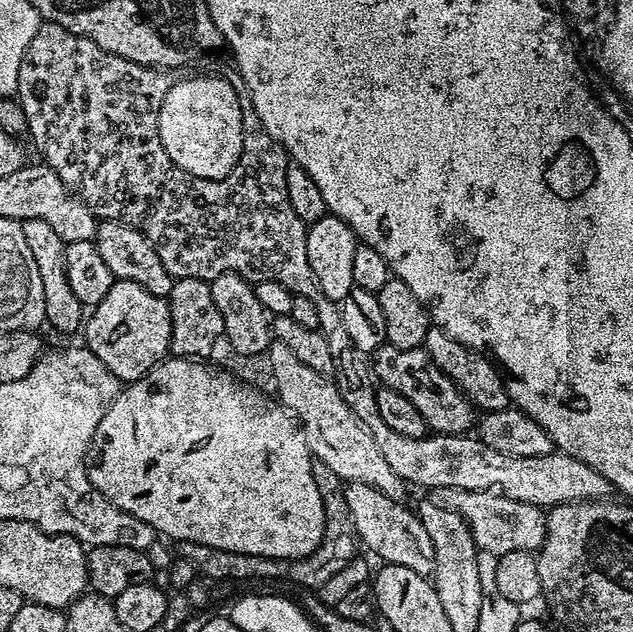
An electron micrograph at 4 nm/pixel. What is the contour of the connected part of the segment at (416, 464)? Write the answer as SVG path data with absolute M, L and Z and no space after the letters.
M47 22L41 23L38 34L34 34L34 39L30 41L30 46L26 46L26 54L22 58L22 66L18 70L16 96L18 97L20 109L24 112L24 117L28 123L26 129L27 135L32 135L32 140L36 143L37 150L44 155L41 156L43 163L47 164L49 168L54 169L58 174L58 178L62 178L62 182L69 192L77 196L100 220L118 220L122 224L129 224L131 228L138 229L152 243L154 250L158 254L158 258L162 258L162 266L166 266L166 270L172 277L178 280L182 278L198 278L199 280L211 282L214 278L218 278L218 274L233 272L253 285L258 282L266 282L267 280L270 282L282 282L282 286L286 286L286 290L290 290L293 296L310 298L310 302L314 302L314 310L318 313L318 322L320 323L319 329L326 338L326 346L330 346L330 355L334 357L334 366L336 367L334 383L337 390L342 394L342 402L346 402L346 406L350 406L350 410L362 421L366 426L366 430L370 430L370 438L374 438L378 450L382 453L382 458L386 458L390 470L394 470L394 474L398 478L402 478L405 485L412 486L412 484L417 484L420 488L428 488L427 490L457 488L458 490L474 490L475 492L501 492L503 496L509 496L518 502L532 504L541 510L547 510L556 504L609 499L614 492L611 482L602 474L598 474L598 470L586 466L586 462L578 462L578 458L570 458L565 452L553 450L538 458L514 458L510 454L498 454L498 450L493 450L490 446L486 446L486 442L482 442L472 434L426 434L422 438L406 438L404 435L390 430L390 426L386 426L386 422L382 422L382 414L378 414L378 402L376 401L377 385L374 383L369 361L350 342L350 334L346 334L346 325L342 322L339 303L326 298L326 294L322 294L322 290L314 278L314 270L310 270L310 258L306 258L308 230L306 225L298 218L298 214L294 214L294 210L290 206L290 198L286 198L286 170L290 163L288 154L285 152L283 144L279 144L274 138L270 138L270 134L266 134L263 128L260 127L258 114L252 109L250 90L243 78L240 77L239 72L235 70L229 72L226 79L240 99L242 126L245 133L240 161L234 166L229 176L223 177L220 180L203 180L200 177L191 176L191 174L184 172L180 168L176 168L174 162L167 156L166 150L163 149L162 138L159 137L159 108L162 106L170 80L164 77L167 75L161 69L148 68L144 64L130 62L118 54L110 54L106 50L102 50L102 46L90 42L90 38L82 38L62 26Z

